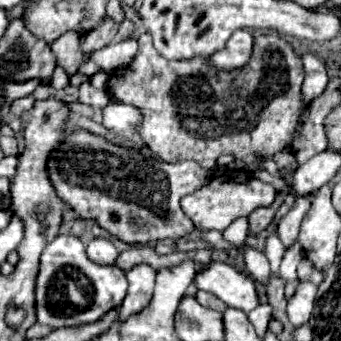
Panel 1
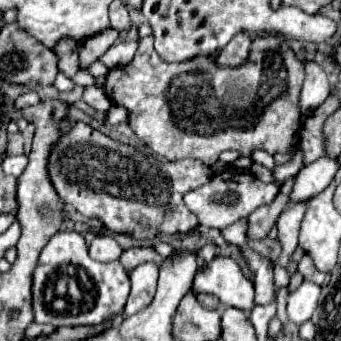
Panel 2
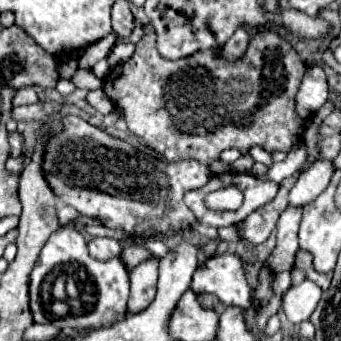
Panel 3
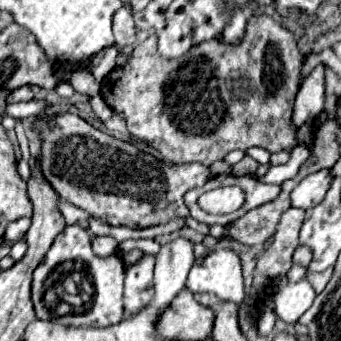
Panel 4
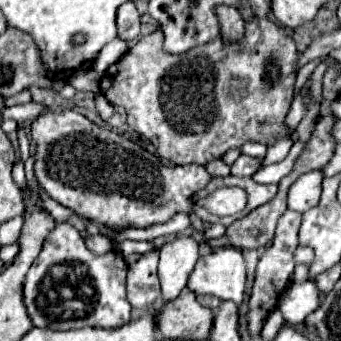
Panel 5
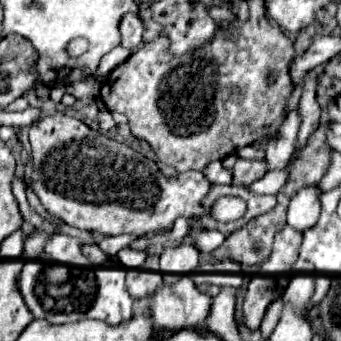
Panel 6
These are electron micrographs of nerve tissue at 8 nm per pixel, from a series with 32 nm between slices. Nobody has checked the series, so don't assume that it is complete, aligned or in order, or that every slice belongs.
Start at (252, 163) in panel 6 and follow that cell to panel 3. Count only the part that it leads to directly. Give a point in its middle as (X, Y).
(244, 165)

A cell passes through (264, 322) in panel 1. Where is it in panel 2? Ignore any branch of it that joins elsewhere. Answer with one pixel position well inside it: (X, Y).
(260, 316)

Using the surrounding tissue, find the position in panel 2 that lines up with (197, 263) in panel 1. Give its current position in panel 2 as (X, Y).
(199, 262)

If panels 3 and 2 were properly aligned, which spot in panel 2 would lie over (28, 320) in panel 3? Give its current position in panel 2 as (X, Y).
(28, 320)

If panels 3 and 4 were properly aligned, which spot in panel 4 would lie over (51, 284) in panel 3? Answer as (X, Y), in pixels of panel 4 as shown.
(55, 280)

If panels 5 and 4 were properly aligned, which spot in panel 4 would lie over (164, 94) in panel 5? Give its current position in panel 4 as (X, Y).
(167, 97)

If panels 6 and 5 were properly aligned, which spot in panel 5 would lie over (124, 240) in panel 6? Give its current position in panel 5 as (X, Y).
(124, 228)

